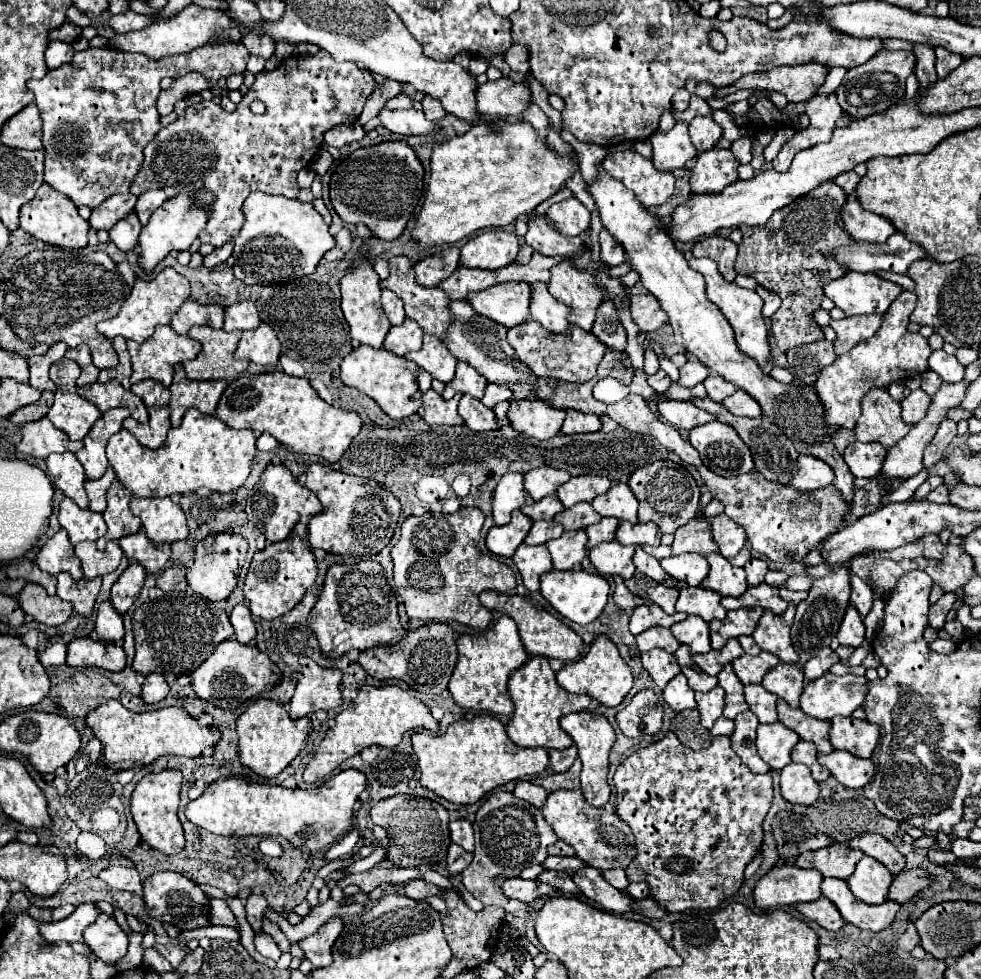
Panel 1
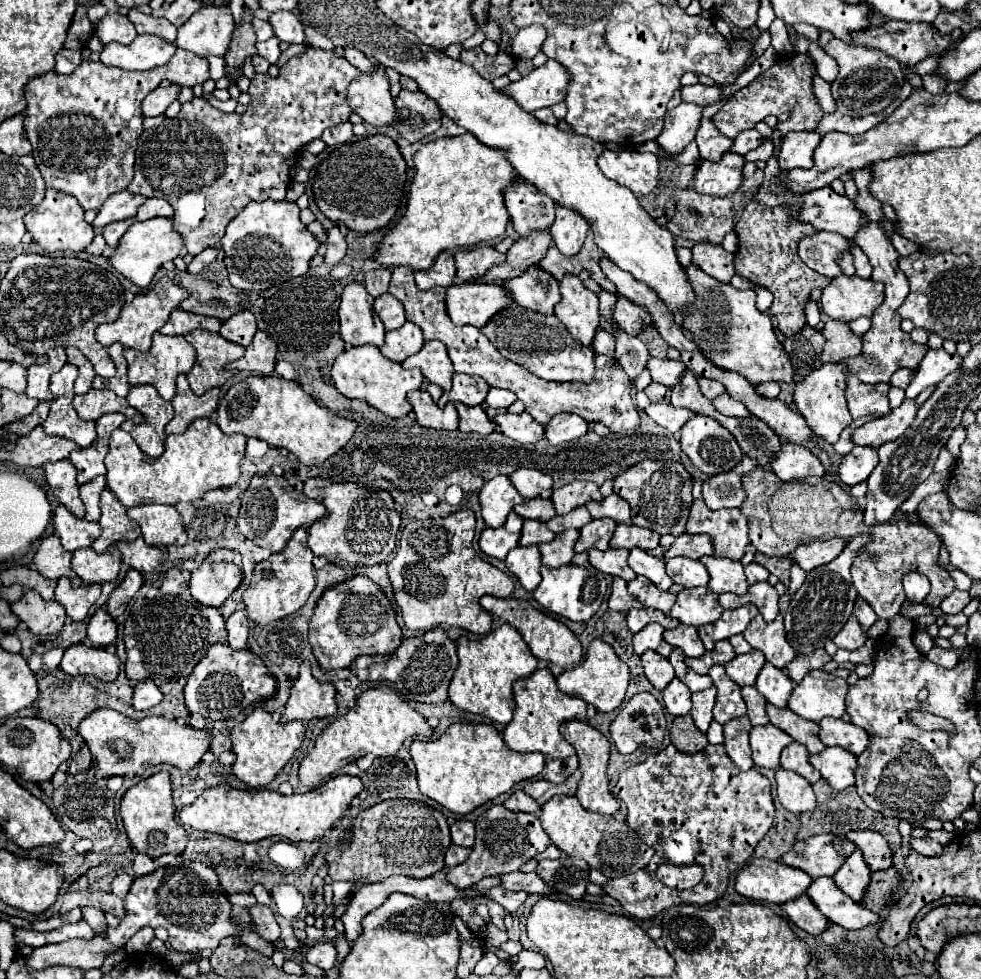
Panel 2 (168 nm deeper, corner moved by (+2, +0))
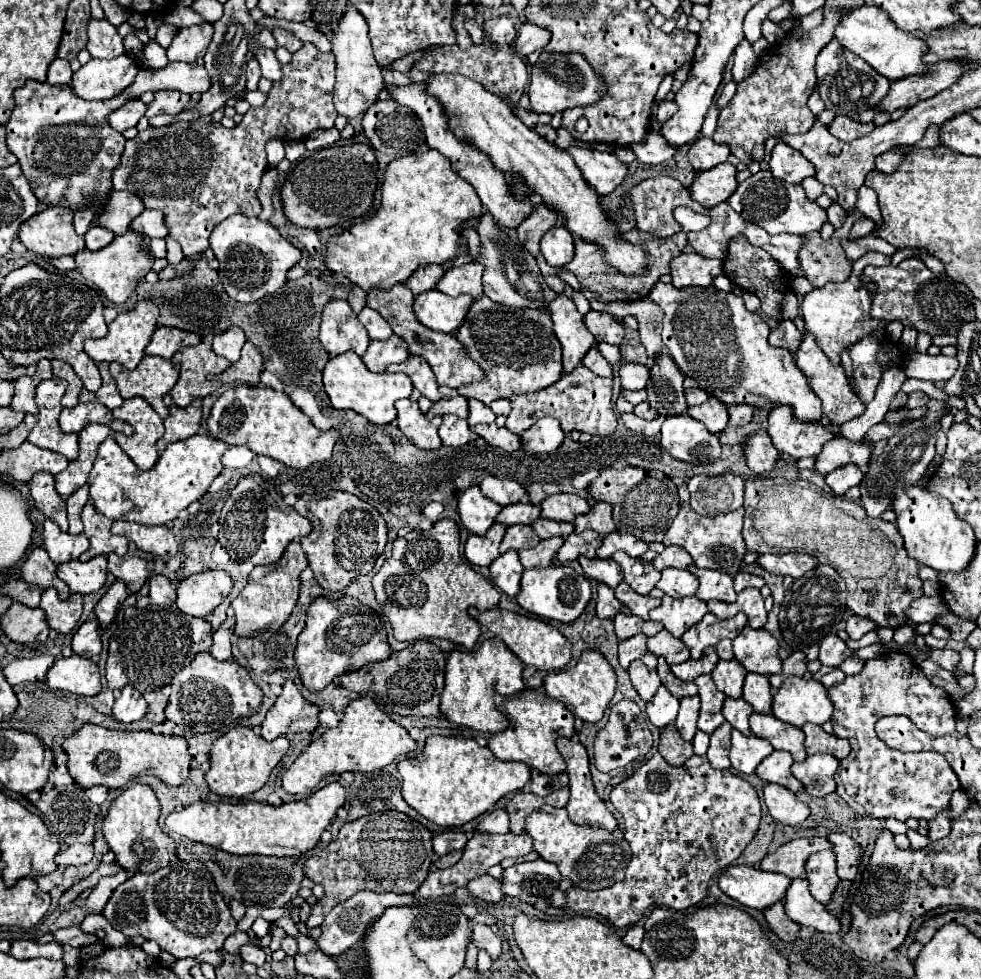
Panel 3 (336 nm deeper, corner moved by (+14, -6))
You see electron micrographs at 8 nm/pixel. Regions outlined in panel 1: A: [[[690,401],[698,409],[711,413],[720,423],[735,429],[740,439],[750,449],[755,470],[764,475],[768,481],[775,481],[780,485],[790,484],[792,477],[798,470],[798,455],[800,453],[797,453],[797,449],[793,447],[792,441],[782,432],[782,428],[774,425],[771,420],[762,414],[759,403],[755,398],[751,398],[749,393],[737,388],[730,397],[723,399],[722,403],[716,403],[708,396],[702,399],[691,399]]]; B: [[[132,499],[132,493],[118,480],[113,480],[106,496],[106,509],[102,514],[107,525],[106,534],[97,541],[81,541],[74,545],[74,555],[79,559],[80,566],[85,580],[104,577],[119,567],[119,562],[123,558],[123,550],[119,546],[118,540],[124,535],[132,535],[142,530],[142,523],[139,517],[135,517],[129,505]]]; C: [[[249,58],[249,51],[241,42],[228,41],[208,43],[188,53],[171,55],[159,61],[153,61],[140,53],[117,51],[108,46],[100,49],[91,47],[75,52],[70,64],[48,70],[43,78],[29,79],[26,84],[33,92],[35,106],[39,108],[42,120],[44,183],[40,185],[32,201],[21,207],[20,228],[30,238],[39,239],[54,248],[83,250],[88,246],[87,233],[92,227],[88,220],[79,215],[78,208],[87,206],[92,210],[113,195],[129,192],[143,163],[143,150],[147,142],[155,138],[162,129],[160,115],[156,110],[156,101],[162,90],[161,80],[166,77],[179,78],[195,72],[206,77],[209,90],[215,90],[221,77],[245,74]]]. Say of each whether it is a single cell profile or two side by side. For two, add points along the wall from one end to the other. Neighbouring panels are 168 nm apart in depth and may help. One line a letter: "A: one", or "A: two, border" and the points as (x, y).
A: two, border (722, 403), (729, 411), (738, 416), (755, 417), (763, 415)
B: two, border (117, 540), (111, 539), (103, 549), (99, 549), (94, 542)
C: two, border (44, 183), (46, 182), (62, 192), (77, 208)

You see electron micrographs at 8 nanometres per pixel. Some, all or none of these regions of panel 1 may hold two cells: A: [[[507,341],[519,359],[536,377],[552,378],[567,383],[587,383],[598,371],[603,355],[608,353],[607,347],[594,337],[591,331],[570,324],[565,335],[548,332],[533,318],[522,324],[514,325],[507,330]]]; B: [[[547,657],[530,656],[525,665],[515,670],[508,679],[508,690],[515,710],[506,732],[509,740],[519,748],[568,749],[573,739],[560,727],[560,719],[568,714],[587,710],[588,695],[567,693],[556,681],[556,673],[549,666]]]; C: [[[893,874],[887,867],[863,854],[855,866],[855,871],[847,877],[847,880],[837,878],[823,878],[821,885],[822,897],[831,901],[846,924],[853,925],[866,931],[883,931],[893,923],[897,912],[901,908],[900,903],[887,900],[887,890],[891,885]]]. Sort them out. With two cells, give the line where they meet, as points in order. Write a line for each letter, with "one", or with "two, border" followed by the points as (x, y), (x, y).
A: one
B: one
C: two, border (846, 880), (846, 886), (849, 891), (869, 904), (879, 904), (888, 900)

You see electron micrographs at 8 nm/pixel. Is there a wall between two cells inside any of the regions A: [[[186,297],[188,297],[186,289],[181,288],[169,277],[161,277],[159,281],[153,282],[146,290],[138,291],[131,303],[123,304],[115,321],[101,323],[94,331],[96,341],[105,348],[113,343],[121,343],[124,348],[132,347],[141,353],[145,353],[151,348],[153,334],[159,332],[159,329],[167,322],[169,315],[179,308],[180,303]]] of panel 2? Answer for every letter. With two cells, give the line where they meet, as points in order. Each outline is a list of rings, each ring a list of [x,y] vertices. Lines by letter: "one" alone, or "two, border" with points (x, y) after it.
A: one

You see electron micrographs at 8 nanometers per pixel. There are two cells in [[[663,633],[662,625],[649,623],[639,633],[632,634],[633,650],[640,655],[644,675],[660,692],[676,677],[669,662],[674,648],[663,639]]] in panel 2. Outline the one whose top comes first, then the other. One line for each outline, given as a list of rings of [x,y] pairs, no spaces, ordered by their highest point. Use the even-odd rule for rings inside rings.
[[[649,623],[639,633],[632,634],[632,646],[637,655],[643,655],[644,651],[651,649],[657,651],[662,657],[669,658],[673,652],[673,646],[663,639],[664,627],[656,623]]]
[[[648,649],[640,655],[640,659],[645,677],[660,692],[663,692],[663,689],[676,677],[669,658],[662,657],[657,651]]]

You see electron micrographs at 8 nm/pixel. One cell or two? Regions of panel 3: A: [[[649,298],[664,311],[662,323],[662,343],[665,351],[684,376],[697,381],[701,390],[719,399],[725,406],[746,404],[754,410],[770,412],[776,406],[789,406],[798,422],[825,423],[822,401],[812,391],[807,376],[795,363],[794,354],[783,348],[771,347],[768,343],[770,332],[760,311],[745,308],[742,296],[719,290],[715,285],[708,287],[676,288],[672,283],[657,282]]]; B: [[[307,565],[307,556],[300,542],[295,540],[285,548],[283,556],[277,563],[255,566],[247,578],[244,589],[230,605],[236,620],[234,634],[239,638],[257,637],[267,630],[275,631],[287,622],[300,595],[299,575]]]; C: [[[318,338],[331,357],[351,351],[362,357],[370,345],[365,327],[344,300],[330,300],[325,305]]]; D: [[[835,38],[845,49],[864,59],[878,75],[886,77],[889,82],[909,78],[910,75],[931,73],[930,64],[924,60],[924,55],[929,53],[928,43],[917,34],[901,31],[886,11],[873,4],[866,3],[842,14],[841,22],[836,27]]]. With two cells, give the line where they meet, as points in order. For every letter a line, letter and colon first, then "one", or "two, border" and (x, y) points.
A: one
B: one
C: one
D: one

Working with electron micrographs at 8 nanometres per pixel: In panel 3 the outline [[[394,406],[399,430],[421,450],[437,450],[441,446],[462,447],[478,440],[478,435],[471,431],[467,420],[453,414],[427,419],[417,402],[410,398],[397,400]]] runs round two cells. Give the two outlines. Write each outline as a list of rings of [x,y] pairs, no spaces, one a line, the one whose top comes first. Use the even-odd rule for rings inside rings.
[[[410,398],[400,399],[394,403],[397,411],[396,419],[399,430],[405,438],[421,450],[437,450],[442,446],[438,430],[442,423],[442,416],[427,419],[421,413],[416,401]]]
[[[453,414],[442,416],[442,423],[438,430],[442,446],[462,447],[478,440],[478,435],[471,431],[467,420],[460,419]]]

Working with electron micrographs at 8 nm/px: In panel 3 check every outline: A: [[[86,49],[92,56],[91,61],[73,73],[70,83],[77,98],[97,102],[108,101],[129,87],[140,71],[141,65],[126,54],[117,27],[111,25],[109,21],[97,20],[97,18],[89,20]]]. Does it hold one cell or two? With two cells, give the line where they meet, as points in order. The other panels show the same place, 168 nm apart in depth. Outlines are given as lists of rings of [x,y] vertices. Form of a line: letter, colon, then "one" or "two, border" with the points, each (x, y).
A: two, border (125, 54), (107, 59), (92, 58)

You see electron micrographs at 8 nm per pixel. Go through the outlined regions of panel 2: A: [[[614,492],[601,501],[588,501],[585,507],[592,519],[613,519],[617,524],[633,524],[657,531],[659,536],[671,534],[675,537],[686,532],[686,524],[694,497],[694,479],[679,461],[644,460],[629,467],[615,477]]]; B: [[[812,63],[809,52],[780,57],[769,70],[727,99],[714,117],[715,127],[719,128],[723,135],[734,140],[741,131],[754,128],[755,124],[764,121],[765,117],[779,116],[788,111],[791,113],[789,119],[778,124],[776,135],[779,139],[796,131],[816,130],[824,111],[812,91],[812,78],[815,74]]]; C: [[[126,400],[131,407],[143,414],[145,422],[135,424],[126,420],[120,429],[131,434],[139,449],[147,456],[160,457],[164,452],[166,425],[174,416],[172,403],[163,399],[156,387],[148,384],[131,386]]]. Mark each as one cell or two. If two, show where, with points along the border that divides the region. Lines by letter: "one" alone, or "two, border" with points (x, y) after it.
A: two, border (614, 492), (630, 506), (630, 519), (632, 523)
B: one
C: one

